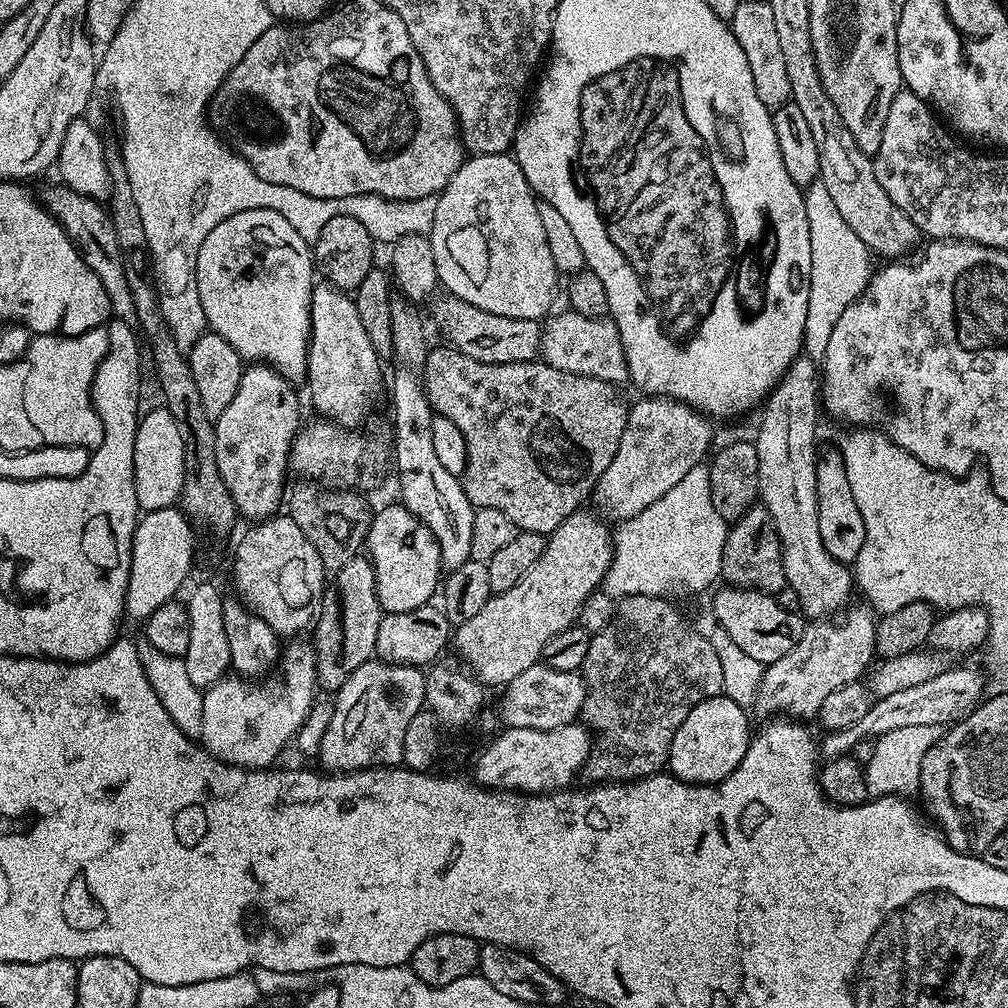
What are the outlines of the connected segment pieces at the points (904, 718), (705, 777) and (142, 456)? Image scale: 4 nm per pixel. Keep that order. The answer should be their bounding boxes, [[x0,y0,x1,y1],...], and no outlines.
[[818,667,984,761],[667,695,750,784],[134,406,185,512]]

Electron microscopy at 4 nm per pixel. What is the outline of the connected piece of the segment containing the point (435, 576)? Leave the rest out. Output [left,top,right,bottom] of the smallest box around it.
[366,503,442,612]

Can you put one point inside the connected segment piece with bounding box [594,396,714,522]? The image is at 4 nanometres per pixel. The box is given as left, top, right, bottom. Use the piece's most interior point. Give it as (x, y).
(664, 439)

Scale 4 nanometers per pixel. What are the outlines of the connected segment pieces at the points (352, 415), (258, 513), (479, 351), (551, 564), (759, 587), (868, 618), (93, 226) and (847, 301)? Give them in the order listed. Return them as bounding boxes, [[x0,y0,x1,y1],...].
[[306,282,381,430],[214,362,302,522],[431,295,540,364],[454,510,613,686],[720,506,786,594],[755,606,877,718],[43,183,136,324],[804,178,874,362]]

